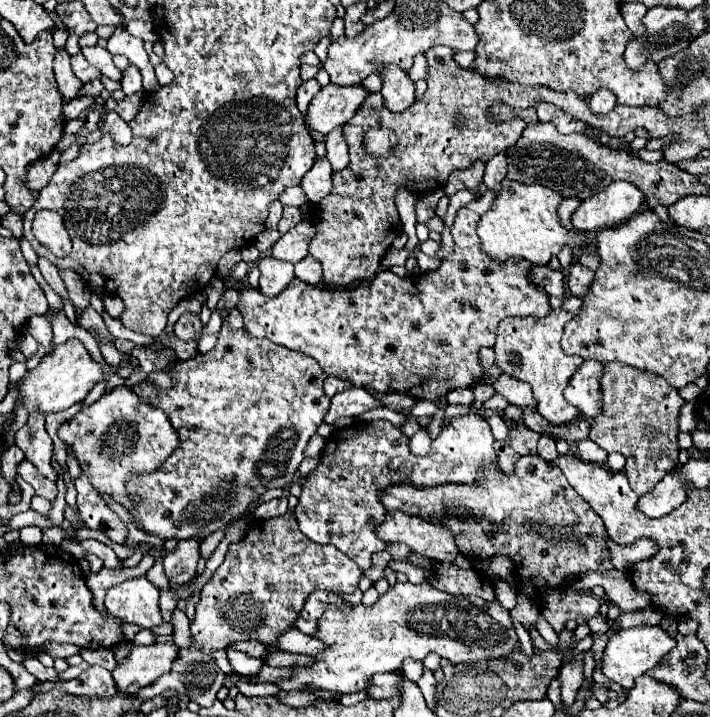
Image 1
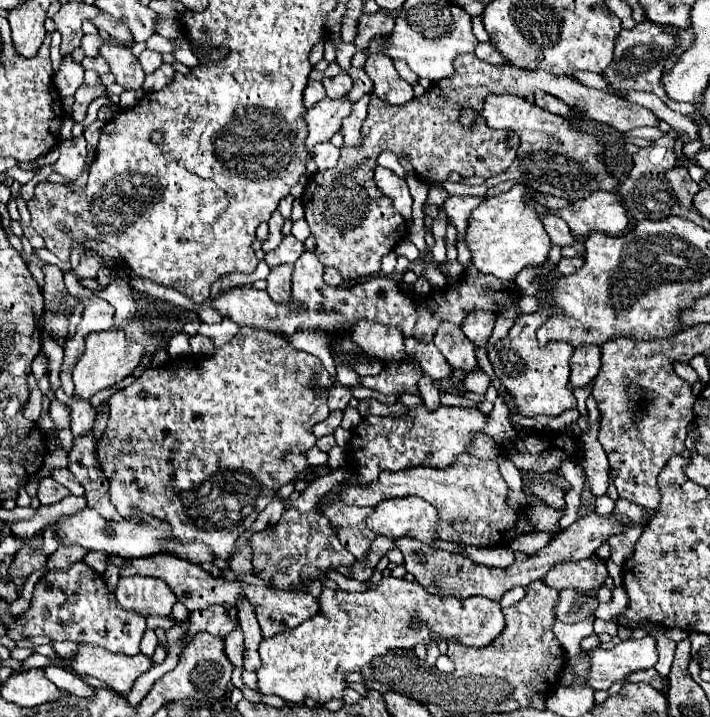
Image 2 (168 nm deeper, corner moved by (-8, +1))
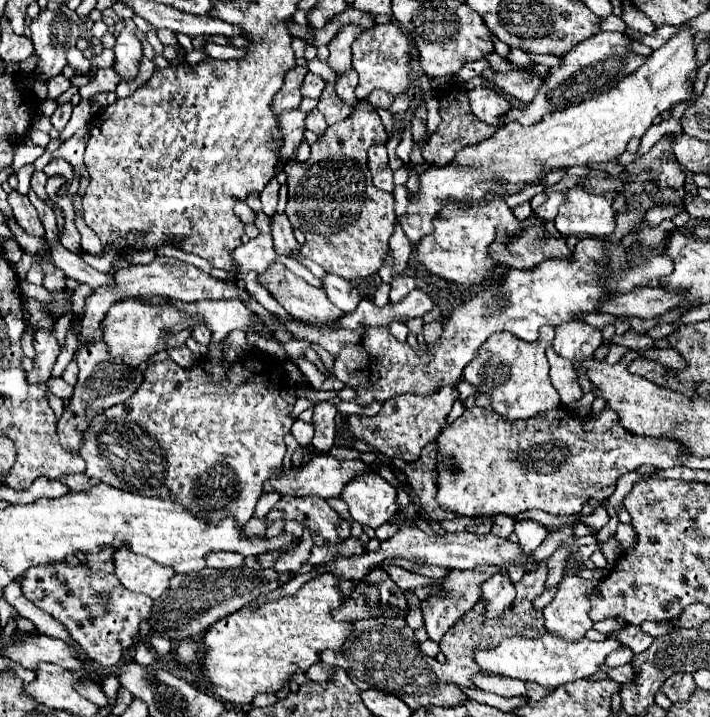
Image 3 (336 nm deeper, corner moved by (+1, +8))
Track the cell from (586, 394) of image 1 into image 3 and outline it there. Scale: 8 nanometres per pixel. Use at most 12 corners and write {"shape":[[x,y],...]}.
{"shape":[[582,321],[558,327],[552,347],[576,363],[592,357],[602,333]]}

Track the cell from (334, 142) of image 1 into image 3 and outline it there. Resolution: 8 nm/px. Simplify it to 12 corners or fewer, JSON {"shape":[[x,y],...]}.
{"shape":[[346,71],[336,83],[336,93],[342,103],[354,105],[358,75]]}

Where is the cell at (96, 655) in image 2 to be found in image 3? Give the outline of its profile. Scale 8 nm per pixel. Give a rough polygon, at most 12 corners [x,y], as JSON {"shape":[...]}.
{"shape":[[46,635],[20,637],[2,655],[26,669],[46,661],[76,673],[70,643]]}

